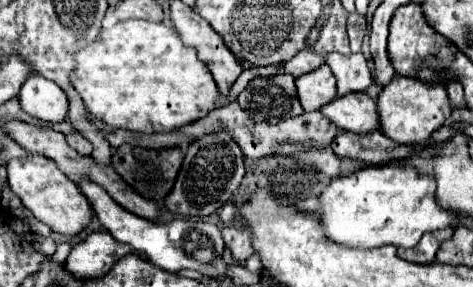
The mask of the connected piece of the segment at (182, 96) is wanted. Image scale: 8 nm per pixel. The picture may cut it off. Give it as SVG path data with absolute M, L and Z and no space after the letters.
M122 20L112 28L100 32L100 36L86 48L74 54L76 68L70 74L70 84L80 94L86 110L94 120L100 120L112 128L128 128L136 132L170 132L184 124L190 124L206 116L214 108L218 88L210 70L198 60L194 48L182 44L174 28L148 20Z

